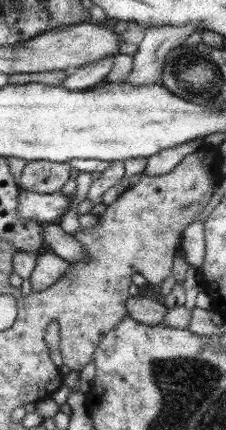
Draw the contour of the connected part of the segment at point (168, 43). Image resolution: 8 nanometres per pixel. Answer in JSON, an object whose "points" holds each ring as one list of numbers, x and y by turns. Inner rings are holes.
{"points":[[163,26,146,29,146,35,134,55,134,67,124,84,155,85,160,84,164,70,164,60,172,49,185,44,190,34,198,32,196,26]]}

